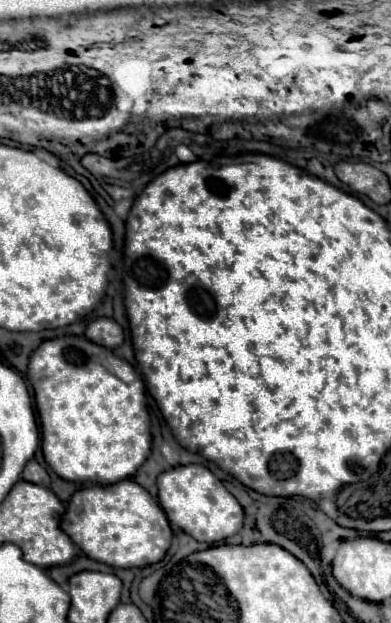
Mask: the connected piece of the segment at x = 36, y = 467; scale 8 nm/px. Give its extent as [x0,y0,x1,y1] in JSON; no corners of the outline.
[23,460,49,486]

